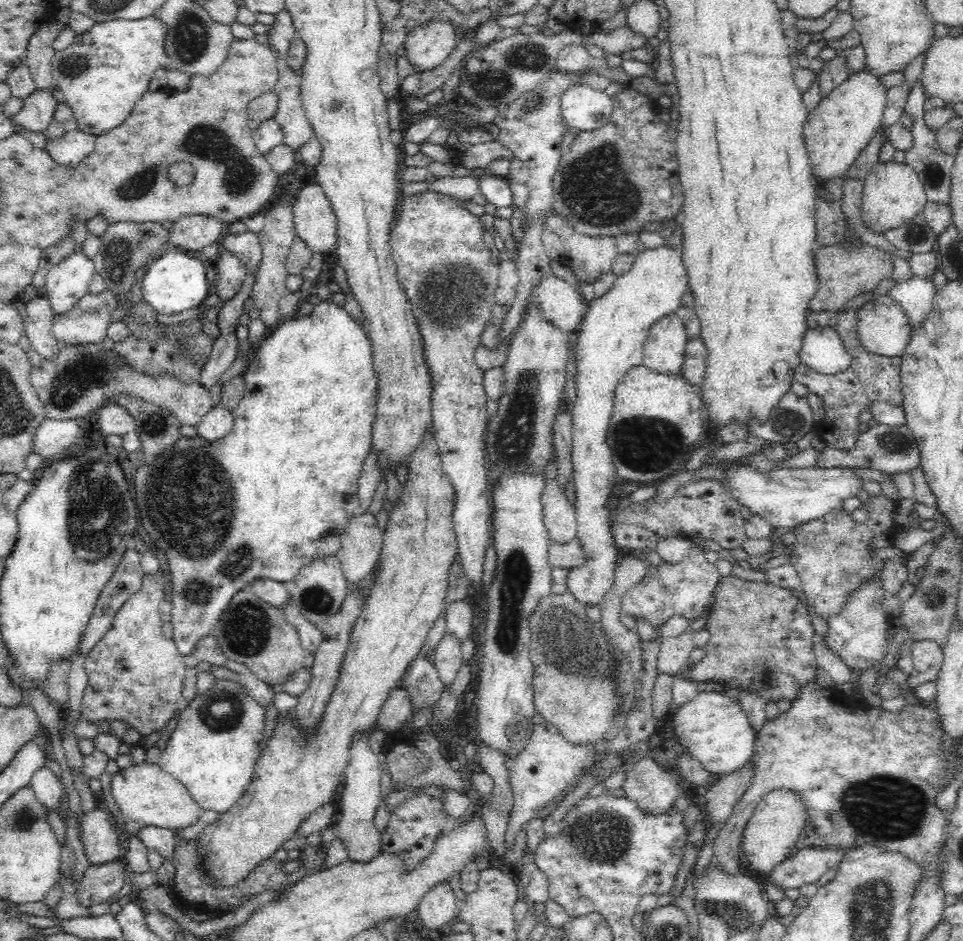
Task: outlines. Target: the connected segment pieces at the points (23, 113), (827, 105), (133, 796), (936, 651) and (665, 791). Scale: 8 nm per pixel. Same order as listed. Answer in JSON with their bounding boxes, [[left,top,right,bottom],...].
[[11,88,58,132],[803,67,888,180],[110,760,202,832],[909,640,944,689],[622,755,681,816]]

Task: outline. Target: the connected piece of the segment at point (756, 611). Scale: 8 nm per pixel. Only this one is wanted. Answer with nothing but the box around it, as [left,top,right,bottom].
[679,575,818,702]

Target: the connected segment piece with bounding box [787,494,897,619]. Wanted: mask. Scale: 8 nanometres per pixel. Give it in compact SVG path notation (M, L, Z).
M881 494L879 497L872 496L871 501L864 503L863 507L869 511L869 518L863 523L856 523L850 513L841 508L797 527L796 544L787 556L789 564L796 569L802 583L802 592L812 609L824 619L838 614L844 606L846 596L862 586L864 580L880 577L882 561L872 559L872 552L869 553L868 548L870 538L884 530L890 532L889 538L893 538L896 533L895 524L891 521L891 514L897 507L895 500Z

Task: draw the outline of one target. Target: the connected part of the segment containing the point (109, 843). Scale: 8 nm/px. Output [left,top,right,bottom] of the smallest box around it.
[81,806,120,863]

